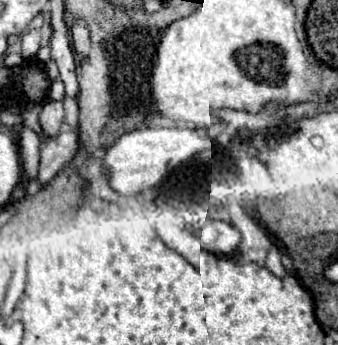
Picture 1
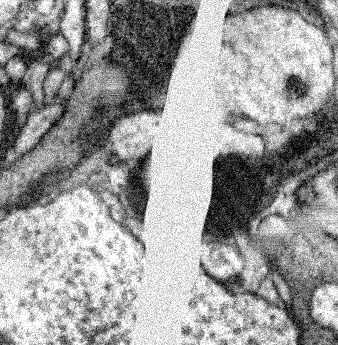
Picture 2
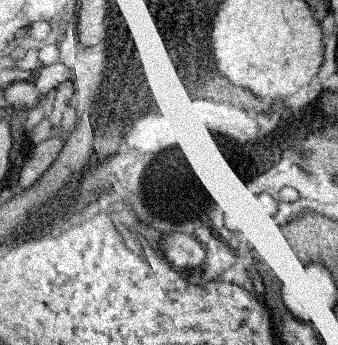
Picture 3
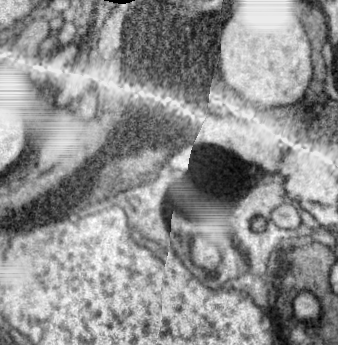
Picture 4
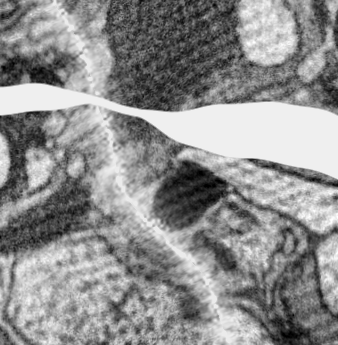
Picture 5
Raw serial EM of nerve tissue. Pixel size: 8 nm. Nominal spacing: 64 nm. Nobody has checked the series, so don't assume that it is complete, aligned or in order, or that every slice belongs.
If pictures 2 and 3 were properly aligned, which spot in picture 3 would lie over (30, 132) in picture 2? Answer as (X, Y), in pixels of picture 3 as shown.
(41, 159)

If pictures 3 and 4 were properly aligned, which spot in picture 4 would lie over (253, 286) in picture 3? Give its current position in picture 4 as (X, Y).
(262, 294)

